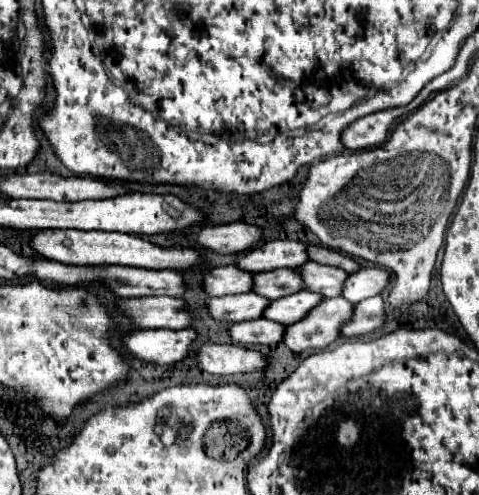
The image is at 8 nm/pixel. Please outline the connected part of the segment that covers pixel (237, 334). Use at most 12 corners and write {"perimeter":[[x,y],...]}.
{"perimeter":[[271,319],[241,321],[231,337],[241,345],[275,345],[285,325]]}

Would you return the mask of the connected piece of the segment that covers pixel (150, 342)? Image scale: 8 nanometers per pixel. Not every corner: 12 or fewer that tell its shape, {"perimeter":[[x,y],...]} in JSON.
{"perimeter":[[143,329],[123,343],[143,361],[189,357],[193,329]]}

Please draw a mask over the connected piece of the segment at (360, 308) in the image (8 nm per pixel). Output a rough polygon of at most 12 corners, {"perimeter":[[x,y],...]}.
{"perimeter":[[377,295],[355,305],[343,335],[371,335],[387,321]]}

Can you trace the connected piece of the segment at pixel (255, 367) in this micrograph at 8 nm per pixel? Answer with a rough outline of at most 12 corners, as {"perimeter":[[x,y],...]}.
{"perimeter":[[201,345],[199,367],[213,375],[257,373],[269,357],[239,345]]}

